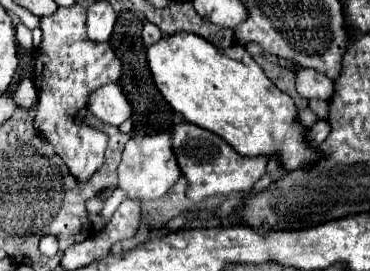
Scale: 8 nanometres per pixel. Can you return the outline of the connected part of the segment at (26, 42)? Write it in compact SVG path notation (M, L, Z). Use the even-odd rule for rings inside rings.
M23 24L17 26L17 44L23 50L33 50L33 38L31 38L31 30L25 28Z

